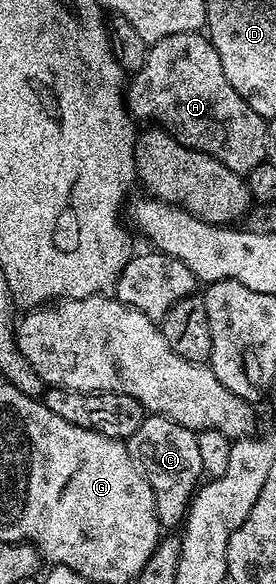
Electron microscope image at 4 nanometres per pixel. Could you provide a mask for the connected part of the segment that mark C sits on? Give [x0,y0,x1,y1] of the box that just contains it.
[127,416,202,531]

